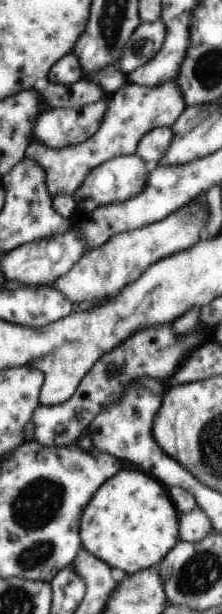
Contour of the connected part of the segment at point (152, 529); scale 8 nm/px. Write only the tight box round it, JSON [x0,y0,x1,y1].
[79,470,179,575]

